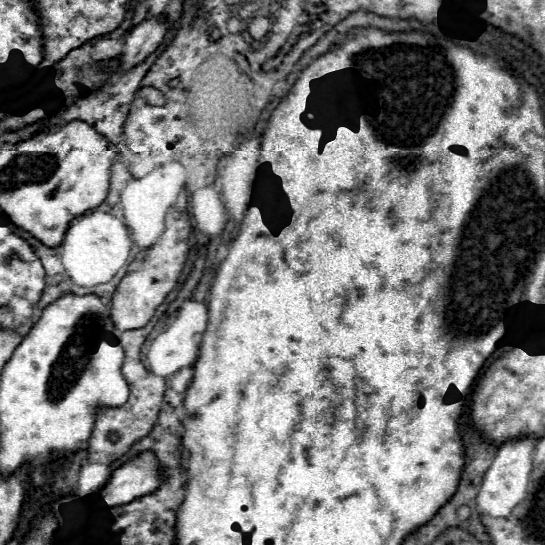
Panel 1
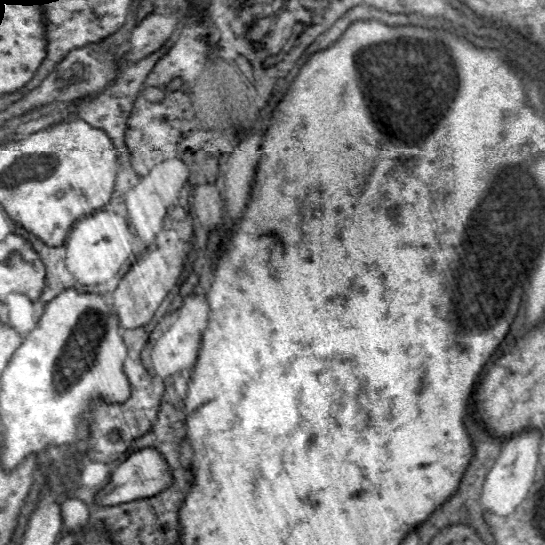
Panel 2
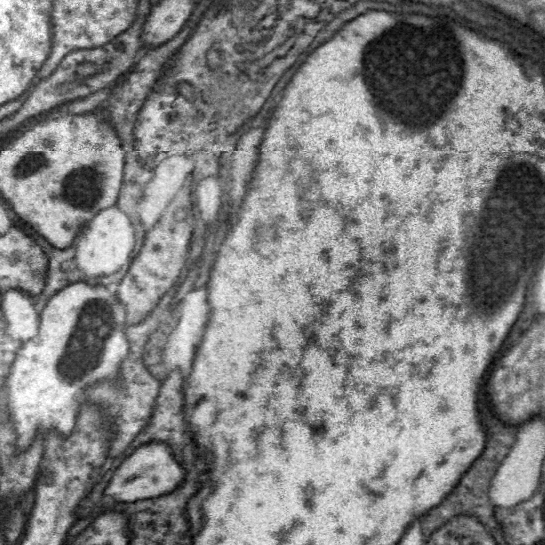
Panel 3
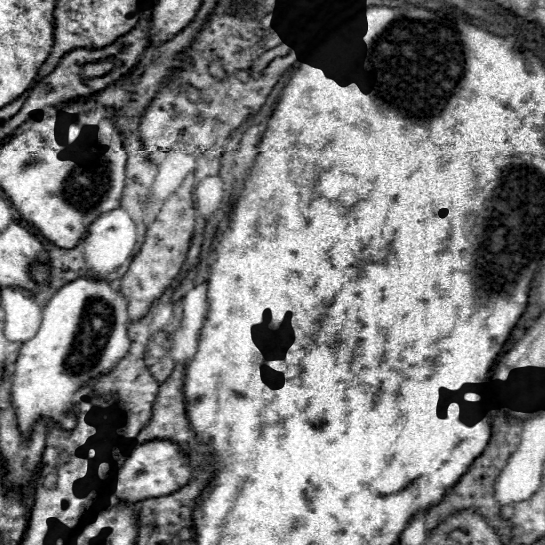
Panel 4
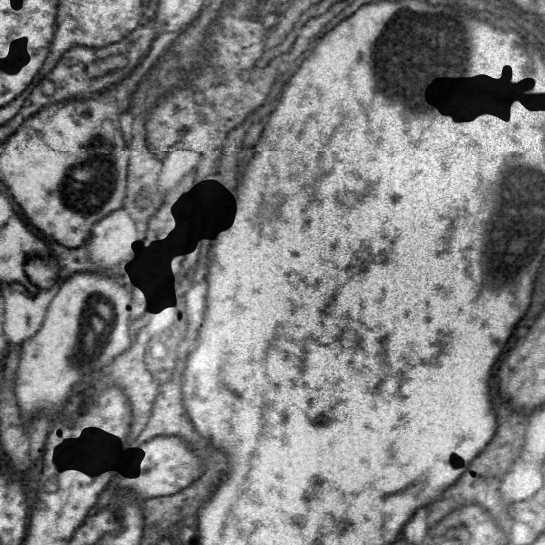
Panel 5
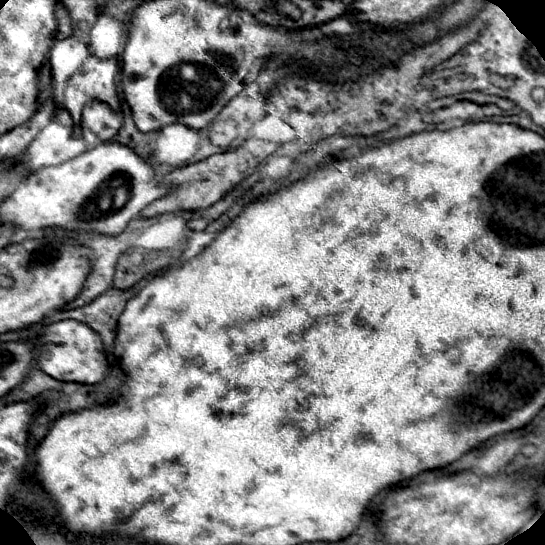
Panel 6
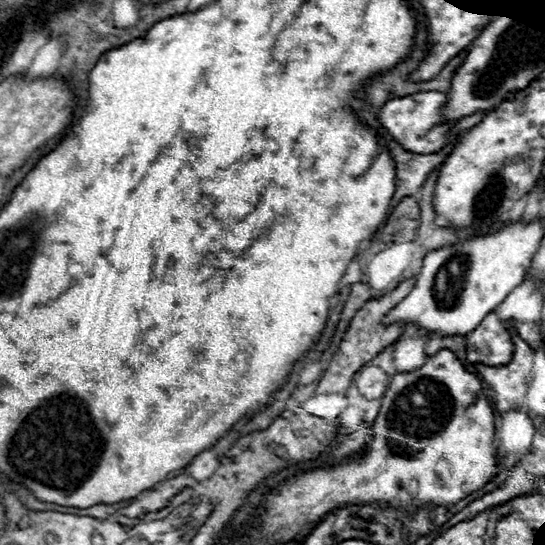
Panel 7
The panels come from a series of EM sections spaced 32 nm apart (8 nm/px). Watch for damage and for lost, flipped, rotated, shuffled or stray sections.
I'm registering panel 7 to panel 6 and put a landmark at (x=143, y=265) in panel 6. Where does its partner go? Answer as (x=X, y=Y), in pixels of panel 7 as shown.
(x=394, y=228)

